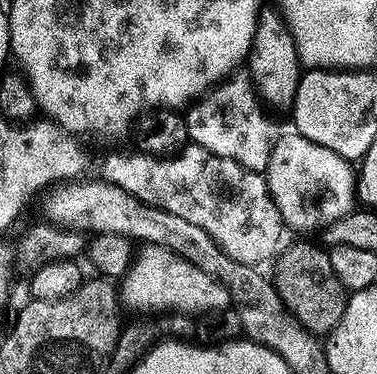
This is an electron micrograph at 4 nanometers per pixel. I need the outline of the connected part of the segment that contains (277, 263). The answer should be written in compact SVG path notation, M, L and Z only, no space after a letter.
M295 244L292 248L284 247L280 251L273 264L273 290L290 315L307 332L323 338L332 332L337 322L341 322L349 293L333 270L330 251L316 244Z

